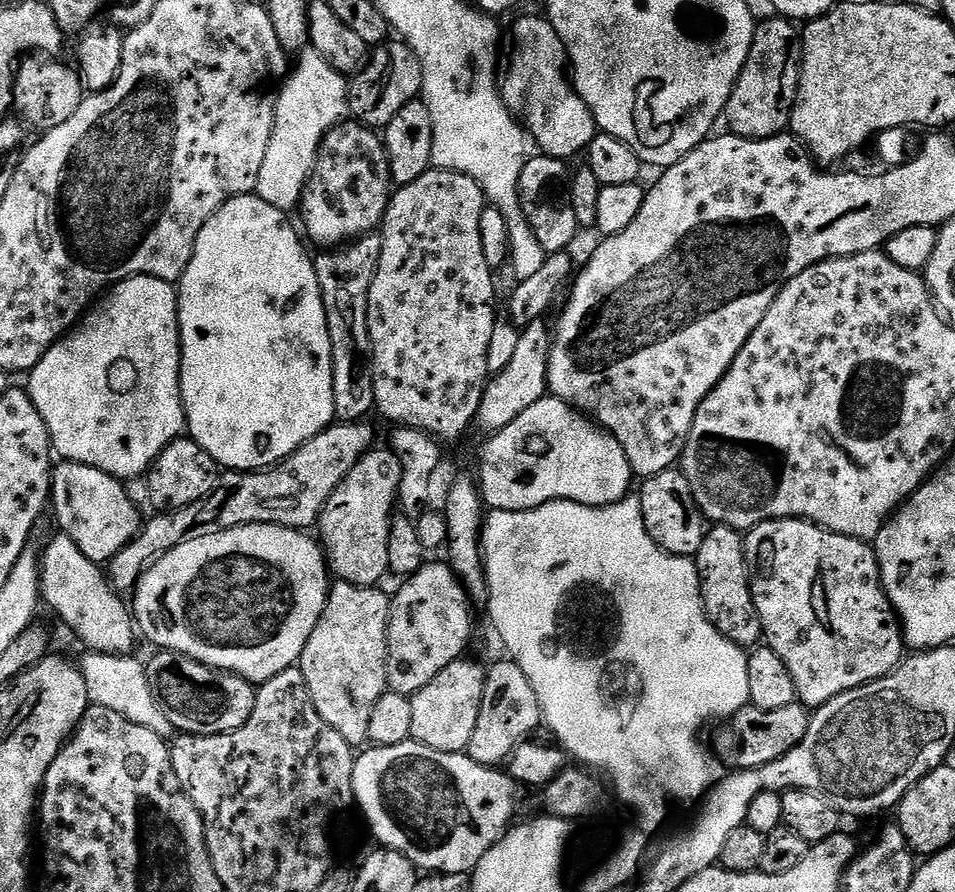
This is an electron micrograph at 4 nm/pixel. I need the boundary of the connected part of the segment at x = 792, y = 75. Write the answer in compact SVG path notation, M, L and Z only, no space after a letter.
M787 18L759 21L746 66L724 108L727 131L747 140L765 140L781 135L792 123L792 111L800 89L801 63L801 29Z

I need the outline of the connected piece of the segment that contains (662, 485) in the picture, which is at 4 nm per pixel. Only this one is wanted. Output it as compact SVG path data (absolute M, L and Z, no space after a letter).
M668 468L662 474L647 477L641 484L644 485L638 489L640 509L650 538L654 538L654 542L664 552L695 558L698 546L702 546L706 521L694 502L690 482L686 482L683 472L676 468Z

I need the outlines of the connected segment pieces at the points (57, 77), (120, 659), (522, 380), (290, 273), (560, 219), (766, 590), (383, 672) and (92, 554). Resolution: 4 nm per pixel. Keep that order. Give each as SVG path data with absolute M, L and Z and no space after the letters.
M28 58L19 65L15 73L12 81L14 112L29 129L47 130L62 126L62 122L70 122L70 118L74 118L78 106L84 101L86 93L79 71L72 66L67 68L60 62L56 58Z
M88 654L85 657L79 669L86 678L86 690L92 704L114 710L114 714L122 714L122 718L130 718L130 722L138 722L138 726L146 726L146 730L154 730L154 734L159 736L168 738L173 735L170 718L166 718L164 707L156 701L156 695L150 690L148 669L143 663L132 660L131 655Z
M547 319L536 320L530 326L526 326L518 338L511 361L506 370L495 373L484 387L482 402L478 406L478 414L475 423L480 424L484 434L491 434L510 426L522 410L530 410L534 402L545 399L548 392L548 363L550 362L550 350L552 349L553 329Z
M249 194L246 196L235 196L234 199L226 201L217 212L215 212L206 222L206 226L202 226L202 230L198 234L196 244L192 248L192 257L190 258L190 266L186 266L184 277L178 282L178 299L180 301L180 397L184 403L184 419L186 421L186 432L191 439L198 442L198 446L202 446L202 450L206 450L206 454L210 454L210 458L214 458L217 465L221 469L231 470L234 472L259 472L261 468L271 468L274 464L279 464L281 460L285 460L290 454L294 454L304 445L307 440L314 438L322 430L326 430L336 420L336 411L334 410L334 378L332 377L332 347L330 346L330 330L326 326L326 310L322 302L322 294L318 286L318 274L313 257L308 257L308 252L304 249L305 241L302 239L301 233L292 229L292 224L288 221L289 217L280 209L270 206L270 202L266 202L260 196Z
M536 154L533 160L532 157L525 159L522 178L518 182L524 217L530 230L534 232L534 238L538 238L538 246L542 246L545 254L568 252L571 244L576 240L576 235L581 235L582 232L578 218L574 218L574 206L568 193L570 187L570 168L568 167L569 165L565 161L555 160L553 156Z
M771 520L770 522L762 522L758 527L751 529L751 531L744 536L744 553L748 559L748 581L750 582L750 590L752 591L752 597L754 598L754 606L758 610L758 618L762 618L764 640L766 641L767 647L772 648L774 650L774 654L778 654L778 658L782 658L782 662L786 662L786 670L790 670L790 678L794 678L796 699L799 703L803 704L805 708L815 710L822 707L826 702L830 702L830 698L838 698L838 694L849 692L855 688L860 688L863 684L874 682L878 678L882 678L886 674L890 674L894 669L900 666L901 660L905 659L906 645L901 632L900 621L896 613L892 610L892 603L888 601L888 595L884 592L884 583L880 580L880 567L876 561L876 553L871 543L862 540L855 540L854 538L843 536L837 532L827 532L825 528L819 528L816 524L811 524L809 520Z
M336 580L328 589L322 618L318 618L298 665L318 714L353 746L369 743L370 713L378 698L389 691L388 619L392 601L382 589Z
M60 462L53 467L50 508L56 511L59 531L70 537L86 558L101 566L112 561L142 527L141 509L130 502L127 487L116 477L85 464Z

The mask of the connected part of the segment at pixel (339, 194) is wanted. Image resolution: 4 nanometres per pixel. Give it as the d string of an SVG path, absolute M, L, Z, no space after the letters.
M341 122L324 137L308 185L300 196L298 213L304 219L303 231L324 250L343 246L375 233L384 223L394 185L388 151L373 129L359 123Z

